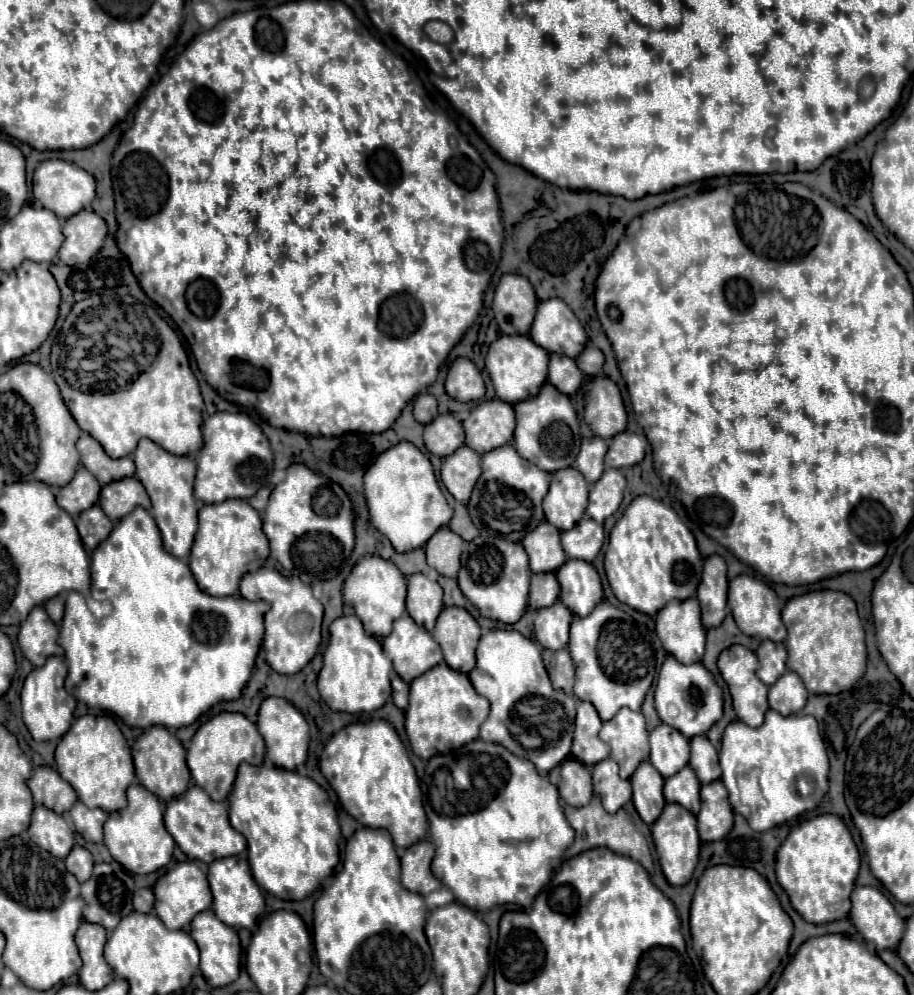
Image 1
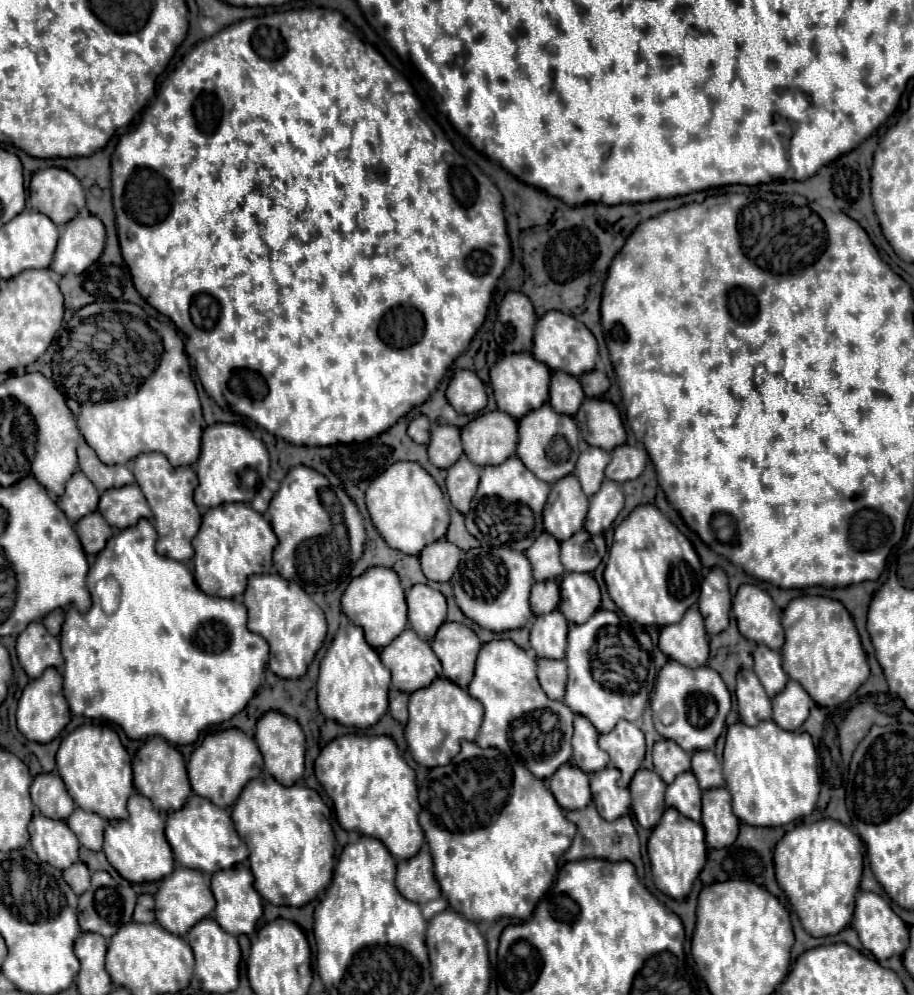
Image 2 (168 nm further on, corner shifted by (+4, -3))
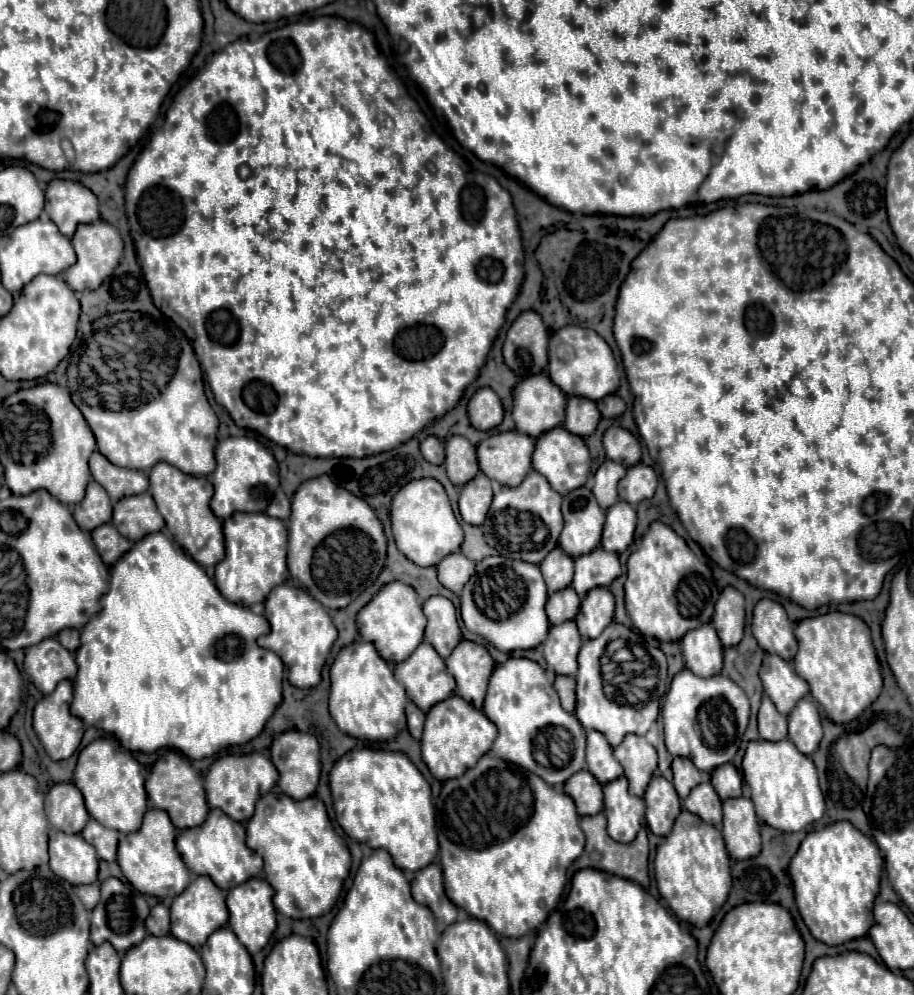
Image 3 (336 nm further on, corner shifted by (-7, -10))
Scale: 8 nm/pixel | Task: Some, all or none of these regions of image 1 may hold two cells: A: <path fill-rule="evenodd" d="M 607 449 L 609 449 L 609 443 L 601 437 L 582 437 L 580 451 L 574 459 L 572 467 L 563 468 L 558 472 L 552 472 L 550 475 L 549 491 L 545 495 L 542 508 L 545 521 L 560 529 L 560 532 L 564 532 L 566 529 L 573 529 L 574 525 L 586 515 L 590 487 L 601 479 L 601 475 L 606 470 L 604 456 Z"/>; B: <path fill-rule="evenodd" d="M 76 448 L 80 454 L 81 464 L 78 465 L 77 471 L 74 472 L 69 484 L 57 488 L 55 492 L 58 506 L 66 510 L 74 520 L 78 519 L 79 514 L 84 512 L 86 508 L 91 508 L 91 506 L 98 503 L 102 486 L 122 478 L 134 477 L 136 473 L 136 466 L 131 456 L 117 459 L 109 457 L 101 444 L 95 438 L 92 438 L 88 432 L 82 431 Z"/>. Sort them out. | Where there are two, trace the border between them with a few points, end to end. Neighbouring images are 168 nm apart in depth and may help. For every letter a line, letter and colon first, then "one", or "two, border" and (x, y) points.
A: two, border (572, 467), (583, 476), (590, 486)
B: two, border (81, 464), (92, 475), (101, 486)

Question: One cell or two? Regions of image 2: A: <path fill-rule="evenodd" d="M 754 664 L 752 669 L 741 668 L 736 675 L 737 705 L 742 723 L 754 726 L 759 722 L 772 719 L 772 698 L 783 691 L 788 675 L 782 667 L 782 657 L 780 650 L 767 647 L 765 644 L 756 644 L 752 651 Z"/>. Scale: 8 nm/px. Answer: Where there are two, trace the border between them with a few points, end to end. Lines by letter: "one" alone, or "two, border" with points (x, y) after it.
A: two, border (752, 669), (758, 681), (771, 698)

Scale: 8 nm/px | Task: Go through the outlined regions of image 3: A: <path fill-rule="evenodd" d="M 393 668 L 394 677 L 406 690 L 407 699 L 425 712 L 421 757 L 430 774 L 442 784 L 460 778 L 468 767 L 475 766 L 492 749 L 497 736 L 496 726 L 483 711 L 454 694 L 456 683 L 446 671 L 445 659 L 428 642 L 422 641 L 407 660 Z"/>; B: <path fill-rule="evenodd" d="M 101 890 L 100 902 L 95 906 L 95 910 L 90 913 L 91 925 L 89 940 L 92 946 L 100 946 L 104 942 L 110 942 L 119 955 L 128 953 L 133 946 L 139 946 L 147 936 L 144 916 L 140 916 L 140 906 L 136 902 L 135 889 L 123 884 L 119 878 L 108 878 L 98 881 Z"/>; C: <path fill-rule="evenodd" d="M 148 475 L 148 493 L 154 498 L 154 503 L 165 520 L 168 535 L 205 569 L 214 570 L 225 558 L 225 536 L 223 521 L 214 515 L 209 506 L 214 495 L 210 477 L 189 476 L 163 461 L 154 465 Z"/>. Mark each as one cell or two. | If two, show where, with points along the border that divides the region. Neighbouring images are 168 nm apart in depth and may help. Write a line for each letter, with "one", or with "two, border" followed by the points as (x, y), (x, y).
A: two, border (453, 693), (450, 697), (435, 703), (425, 713)
B: one
C: one

